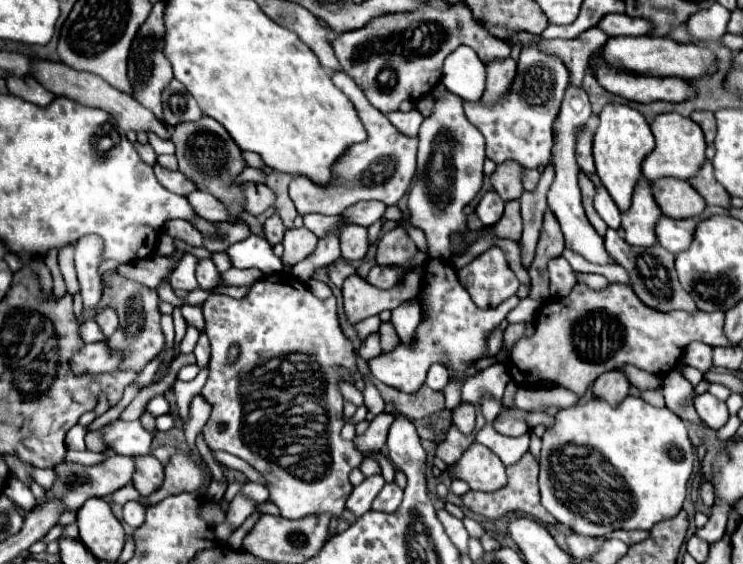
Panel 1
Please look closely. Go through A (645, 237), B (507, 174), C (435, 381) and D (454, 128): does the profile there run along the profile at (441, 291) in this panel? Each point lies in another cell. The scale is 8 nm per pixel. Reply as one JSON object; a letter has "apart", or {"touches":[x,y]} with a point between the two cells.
{"A":"apart","B":"apart","C":{"touches":[439,363]},"D":{"touches":[440,256]}}

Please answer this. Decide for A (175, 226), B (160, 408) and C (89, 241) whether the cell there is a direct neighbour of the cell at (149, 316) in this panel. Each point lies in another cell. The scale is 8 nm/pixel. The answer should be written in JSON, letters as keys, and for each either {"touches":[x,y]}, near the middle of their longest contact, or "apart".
{"A":"apart","B":"apart","C":{"touches":[100,296]}}

